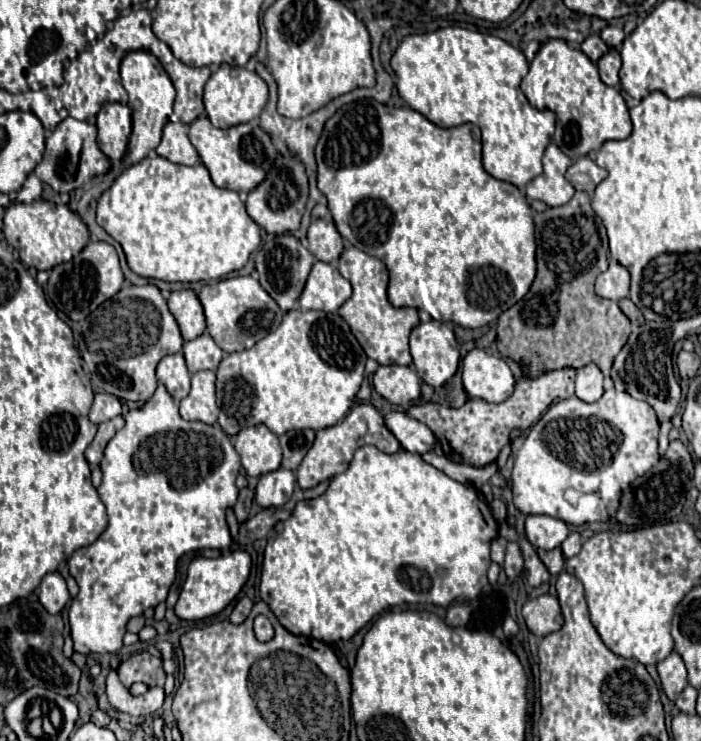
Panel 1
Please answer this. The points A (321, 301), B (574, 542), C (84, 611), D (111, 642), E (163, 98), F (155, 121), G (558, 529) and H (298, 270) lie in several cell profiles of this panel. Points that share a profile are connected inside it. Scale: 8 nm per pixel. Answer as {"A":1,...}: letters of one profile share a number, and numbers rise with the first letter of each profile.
{"A":1,"B":2,"C":3,"D":3,"E":4,"F":4,"G":5,"H":6}

